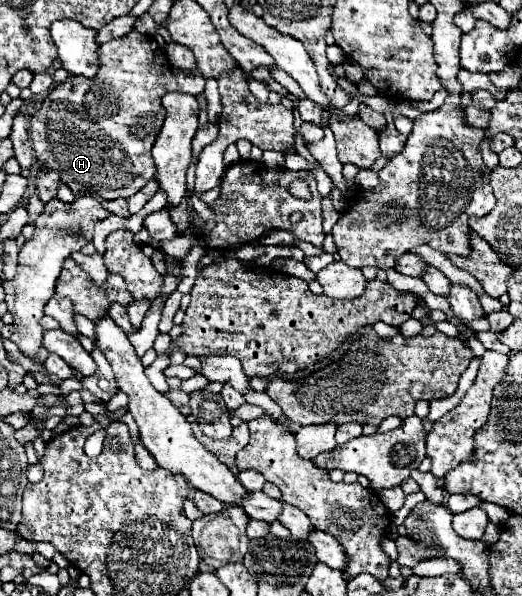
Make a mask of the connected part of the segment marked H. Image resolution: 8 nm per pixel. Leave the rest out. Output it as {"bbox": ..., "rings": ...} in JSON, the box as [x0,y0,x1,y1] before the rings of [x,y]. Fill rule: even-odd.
{"bbox":[31,31,189,201],"rings":[[[131,31],[121,39],[113,39],[99,47],[99,71],[93,79],[71,77],[63,83],[57,83],[51,93],[45,97],[41,109],[31,117],[31,141],[37,159],[37,167],[49,167],[59,171],[61,181],[77,195],[101,197],[107,201],[127,199],[135,195],[147,181],[155,179],[155,163],[151,159],[151,147],[161,131],[165,109],[161,105],[161,97],[169,91],[185,91],[185,83],[189,83],[187,73],[177,71],[165,59],[163,49],[159,49],[155,37],[141,35],[139,31]],[[175,79],[179,81],[179,89],[175,87]]]}

